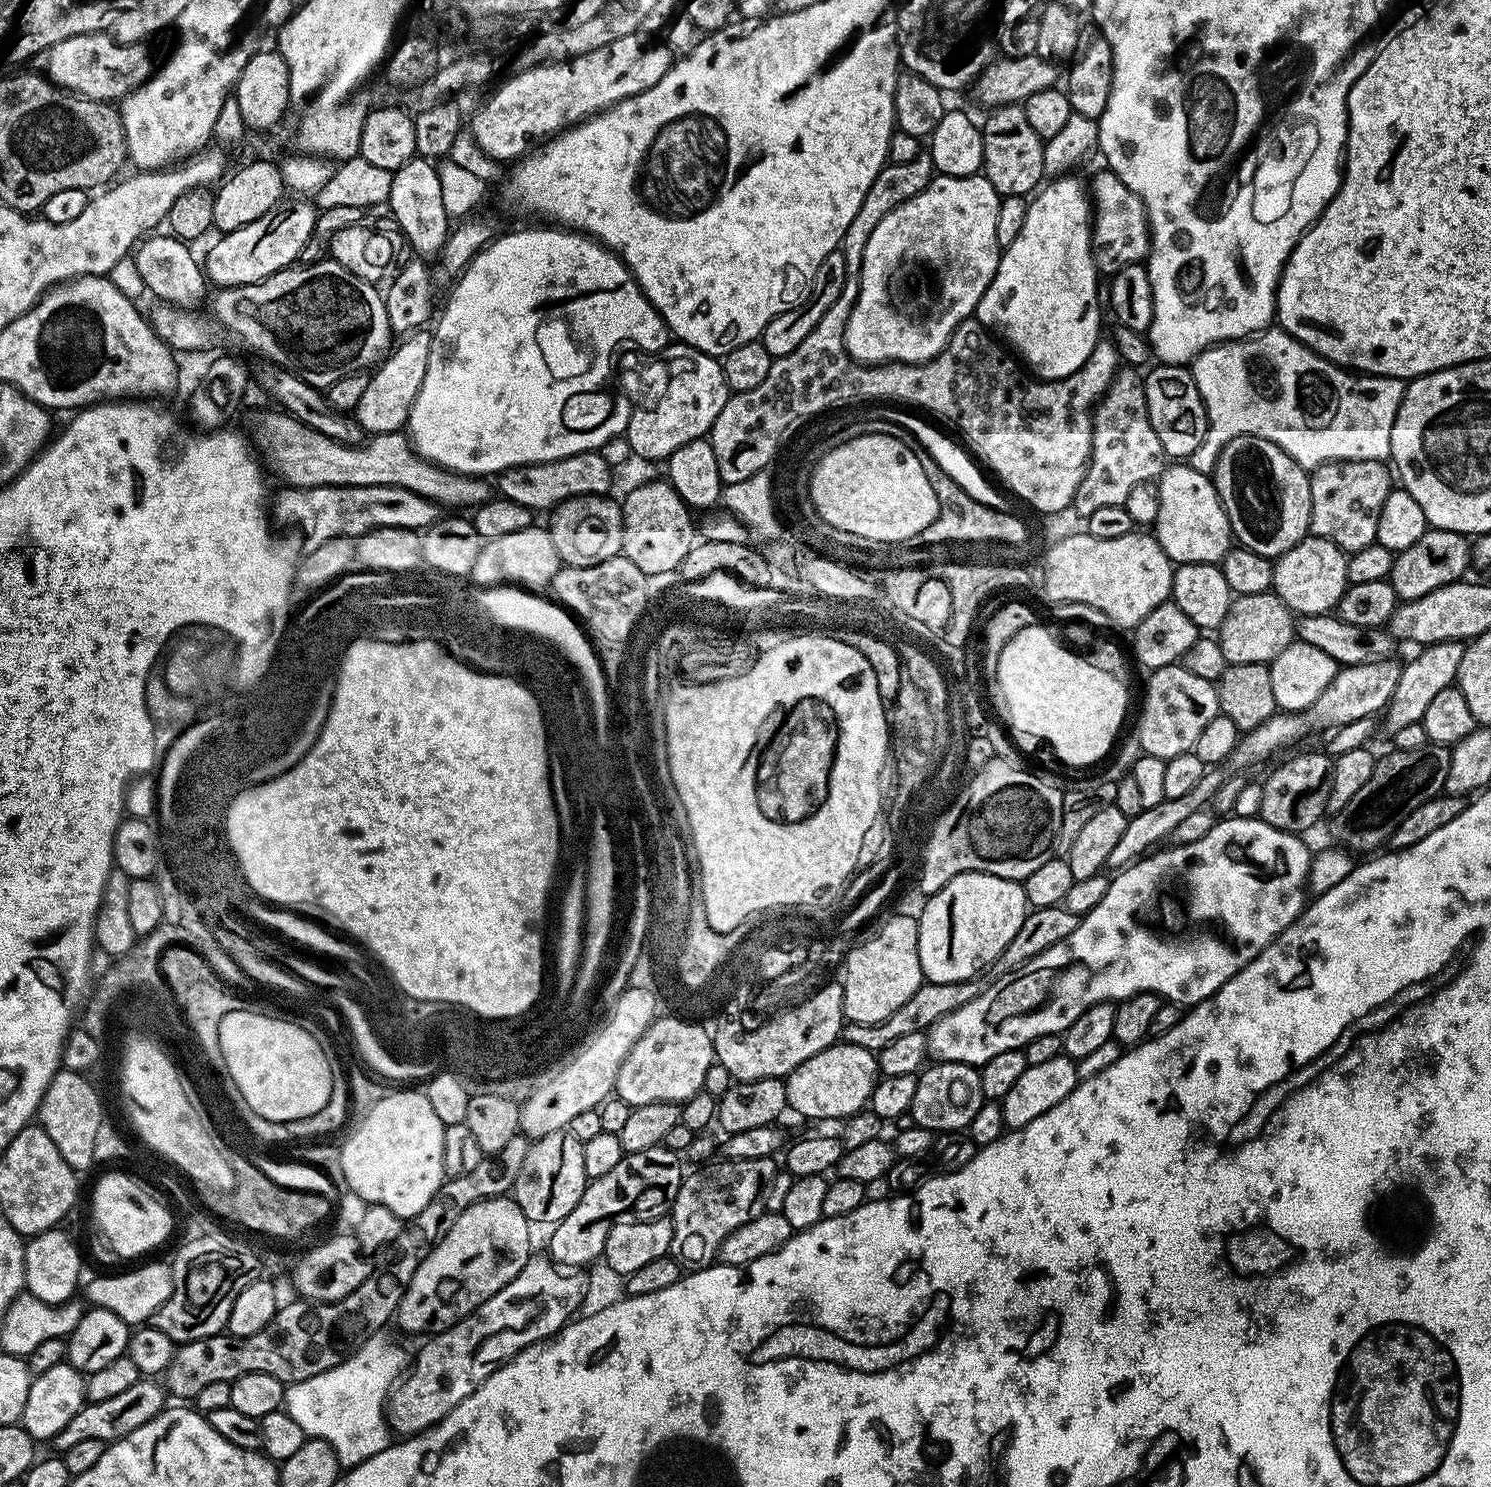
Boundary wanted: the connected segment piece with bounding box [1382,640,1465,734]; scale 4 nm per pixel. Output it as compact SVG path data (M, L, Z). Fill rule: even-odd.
M1447 640L1441 644L1429 644L1421 647L1420 652L1413 658L1409 664L1405 663L1400 669L1400 677L1398 678L1398 686L1394 690L1394 694L1388 699L1387 708L1383 709L1384 724L1382 720L1382 728L1385 733L1391 734L1398 730L1403 730L1406 726L1410 726L1410 722L1421 722L1426 714L1426 706L1430 706L1430 701L1440 693L1441 690L1453 687L1456 675L1458 674L1458 666L1462 666L1462 656L1464 654L1465 645L1458 640Z

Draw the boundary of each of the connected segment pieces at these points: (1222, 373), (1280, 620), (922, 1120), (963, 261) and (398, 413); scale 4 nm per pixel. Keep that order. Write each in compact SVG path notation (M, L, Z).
M1279 326L1269 327L1259 333L1255 338L1245 338L1242 340L1230 340L1223 344L1217 344L1207 348L1200 353L1195 360L1191 361L1190 371L1198 390L1204 399L1204 408L1208 411L1208 434L1202 446L1194 450L1190 458L1191 466L1194 470L1208 474L1215 469L1216 460L1220 457L1220 452L1234 438L1239 436L1261 436L1284 450L1292 458L1303 466L1305 470L1317 468L1319 464L1325 464L1331 460L1383 460L1387 461L1391 457L1390 450L1390 430L1394 430L1394 418L1398 414L1398 406L1404 397L1405 381L1397 380L1395 376L1369 376L1367 374L1357 374L1355 371L1340 367L1339 364L1331 364L1324 356L1319 356L1317 352L1307 348L1302 342L1298 342Z
M1271 590L1236 596L1226 618L1220 623L1218 639L1229 664L1268 664L1282 654L1288 644L1293 643L1294 613Z
M936 1062L925 1067L918 1076L918 1090L914 1090L914 1102L910 1120L917 1128L929 1128L934 1134L956 1134L967 1129L986 1102L982 1094L980 1073L970 1064Z
M936 174L926 186L926 190L922 190L922 194L902 202L902 206L898 206L893 212L886 214L886 218L882 218L882 222L874 228L870 242L864 247L864 258L860 262L860 294L856 299L855 307L852 308L848 326L844 331L844 344L847 345L852 359L873 366L885 362L924 364L927 360L936 357L947 346L952 331L975 313L982 294L990 286L990 282L1000 265L1002 245L998 242L998 210L1001 199L996 187L983 174L975 176L941 176Z
M416 330L408 335L412 334L413 336L406 337L397 346L396 352L383 359L379 367L371 373L373 376L369 375L364 387L360 389L354 415L368 434L398 432L408 423L408 415L411 414L414 402L418 398L422 378L426 378L426 366L430 362L430 346L432 345L431 331Z

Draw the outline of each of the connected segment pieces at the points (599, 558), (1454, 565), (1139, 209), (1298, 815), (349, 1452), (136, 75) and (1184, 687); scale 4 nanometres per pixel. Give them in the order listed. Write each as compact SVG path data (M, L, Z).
M572 496L569 500L551 509L552 521L546 524L546 531L552 535L554 550L558 550L561 565L570 568L582 566L598 566L598 562L606 562L610 558L621 555L622 530L624 529L624 513L621 505L608 496Z
M1432 528L1406 550L1395 553L1396 561L1392 567L1390 583L1401 601L1422 598L1430 590L1438 590L1447 584L1455 584L1464 571L1469 571L1472 562L1472 544L1462 532L1451 532Z
M1103 170L1090 184L1090 200L1094 205L1092 226L1092 257L1101 273L1111 274L1128 264L1141 263L1150 251L1148 212L1144 204L1111 170Z
M1327 751L1304 752L1301 756L1292 756L1285 764L1280 764L1268 780L1263 781L1262 802L1260 803L1259 819L1283 832L1304 834L1323 816L1326 816L1330 786L1332 785L1332 761Z
M377 1334L372 1336L364 1343L363 1346L357 1348L351 1356L346 1356L344 1361L338 1366L334 1366L330 1370L326 1370L322 1374L314 1374L314 1378L306 1378L297 1384L290 1384L284 1390L284 1402L282 1405L283 1411L290 1414L290 1418L294 1418L294 1422L298 1422L298 1426L302 1426L305 1437L315 1438L318 1440L325 1440L328 1445L334 1450L334 1454L338 1458L341 1469L347 1470L358 1466L362 1462L366 1462L370 1458L374 1458L374 1454L378 1454L382 1450L386 1450L390 1443L390 1427L386 1419L386 1401L389 1399L390 1393L393 1391L394 1385L409 1371L410 1368L410 1352L404 1348L399 1348L396 1344L391 1344L390 1341L384 1337L384 1334Z
M108 34L66 38L66 42L48 49L46 76L53 84L86 100L119 102L129 92L141 88L154 71L154 63L144 47L143 43L117 44Z
M1182 666L1158 668L1149 676L1152 677L1144 692L1144 709L1140 712L1140 725L1136 728L1136 736L1140 739L1139 751L1167 762L1178 754L1195 749L1198 734L1202 734L1202 730L1206 730L1218 715L1220 703L1213 681L1198 678L1198 674L1190 674L1190 670Z

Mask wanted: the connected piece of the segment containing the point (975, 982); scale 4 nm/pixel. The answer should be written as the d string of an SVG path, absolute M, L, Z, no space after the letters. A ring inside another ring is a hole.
M1067 906L1032 908L1025 915L1018 934L1014 934L1012 943L1006 946L1003 954L990 966L990 971L985 970L970 980L925 982L921 984L918 991L910 994L910 998L906 998L906 1002L902 1002L902 1006L898 1006L898 1010L894 1010L894 1014L890 1014L890 1018L877 1024L845 1023L842 1029L843 1039L854 1046L862 1046L862 1050L870 1050L874 1054L879 1054L887 1044L894 1042L894 1038L903 1038L905 1034L924 1032L939 1022L946 1014L966 1006L966 1002L981 996L988 989L994 977L1004 976L1006 973L1014 971L1019 965L1025 964L1026 961L1034 959L1035 956L1046 950L1050 950L1050 946L1062 942L1062 938L1074 934L1074 930L1078 930L1080 922L1081 917L1076 916ZM1019 944L1020 952L1016 952L1016 947Z

